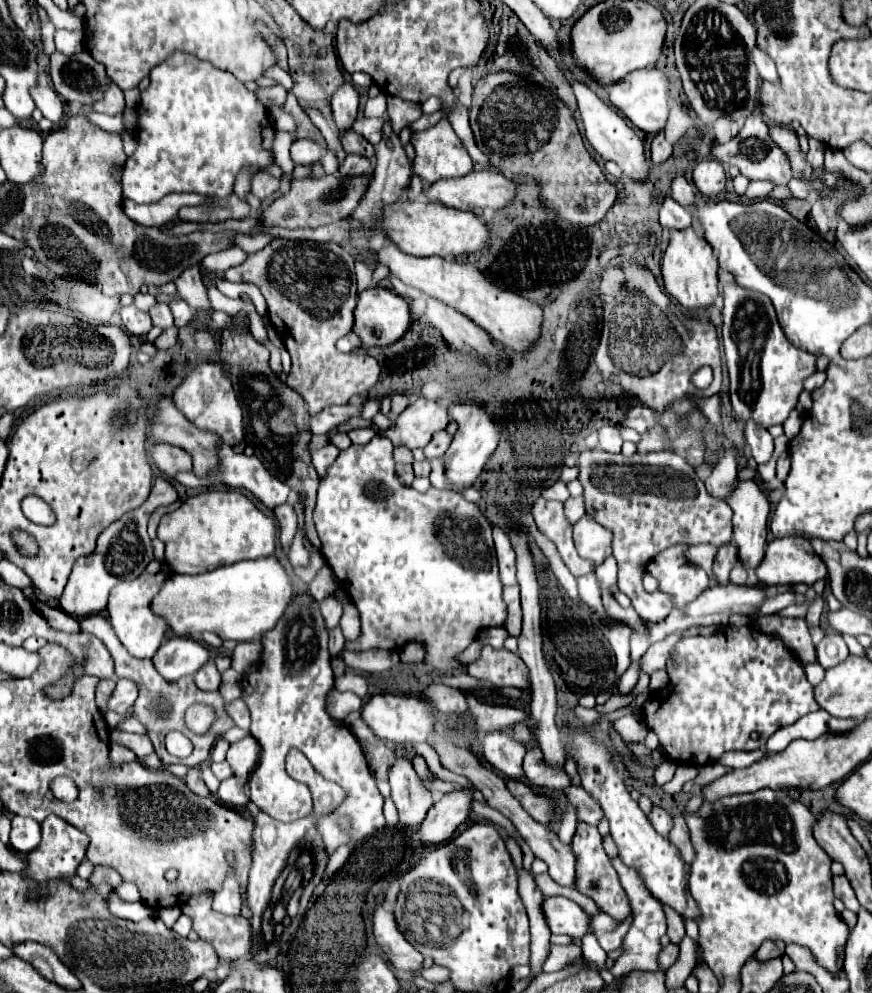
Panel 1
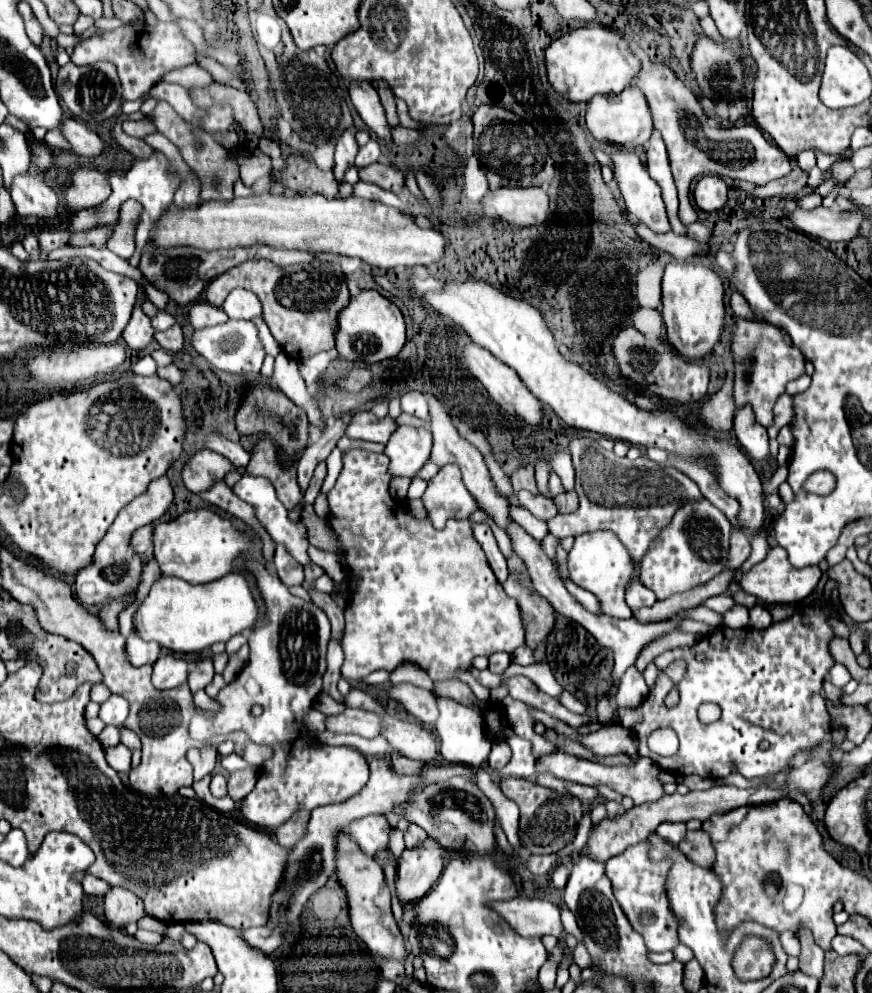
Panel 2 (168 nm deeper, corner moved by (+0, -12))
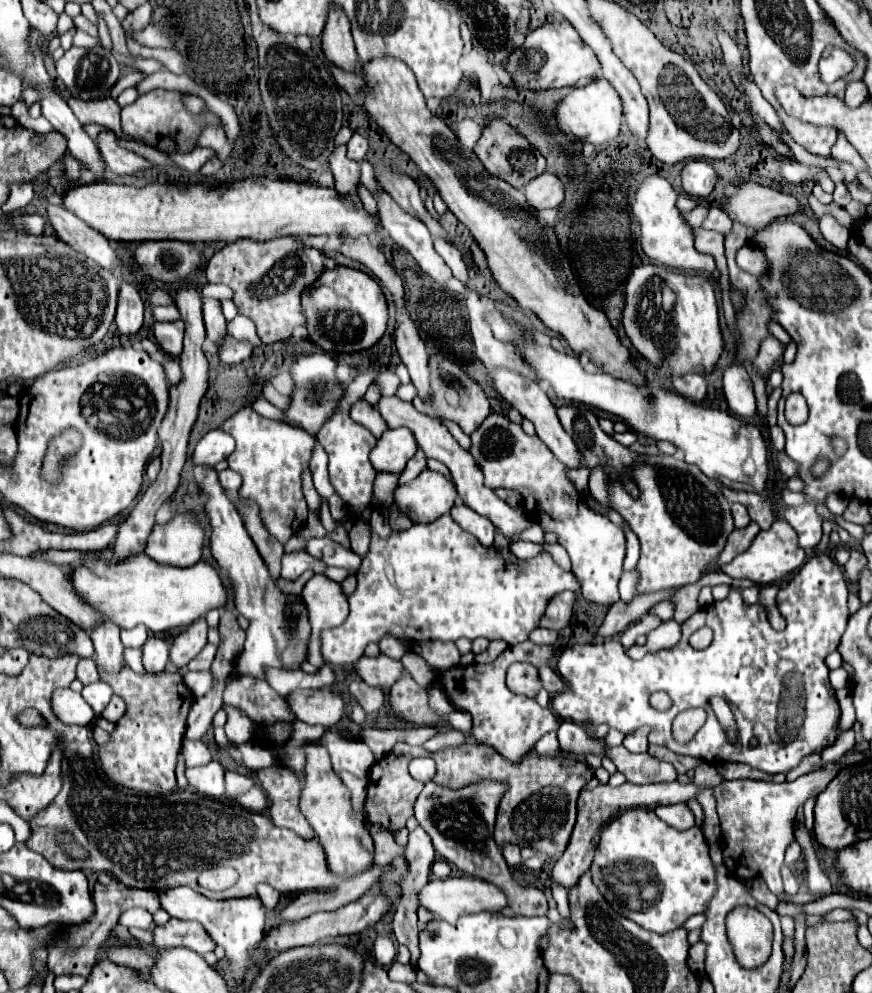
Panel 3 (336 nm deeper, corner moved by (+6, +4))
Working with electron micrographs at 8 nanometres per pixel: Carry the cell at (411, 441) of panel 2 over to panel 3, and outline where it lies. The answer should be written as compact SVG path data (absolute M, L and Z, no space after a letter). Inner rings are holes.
M390 428L372 448L370 462L376 472L400 474L416 450L418 444L408 428Z

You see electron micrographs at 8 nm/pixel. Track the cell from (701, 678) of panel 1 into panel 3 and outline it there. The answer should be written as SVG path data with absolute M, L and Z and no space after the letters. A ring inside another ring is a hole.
M814 554L814 556L808 558L806 564L796 572L796 576L788 582L788 586L784 586L784 588L778 592L776 606L778 606L778 612L782 614L782 618L786 620L786 628L784 628L784 630L774 630L774 628L770 626L768 614L766 614L766 610L764 610L762 604L746 604L746 602L742 600L742 596L740 596L738 590L730 590L728 598L724 598L724 600L720 600L720 602L712 602L710 606L700 608L700 610L694 612L686 622L682 622L682 638L680 638L678 646L674 646L674 648L670 648L670 650L660 650L660 652L648 654L648 656L644 656L640 662L636 662L636 660L632 660L630 656L626 656L626 650L624 650L624 646L622 646L618 640L604 640L604 642L600 642L600 644L586 644L586 646L570 646L570 648L564 648L562 654L560 654L560 658L558 658L558 672L562 674L564 684L566 684L568 690L558 692L558 694L550 700L550 702L552 702L552 710L554 710L556 716L560 716L562 720L568 720L568 718L570 718L570 720L576 722L576 724L608 724L608 726L612 726L612 728L624 732L624 734L630 734L630 732L634 732L634 730L640 728L640 726L652 726L650 744L658 744L658 746L670 748L670 750L676 752L676 754L688 754L688 756L706 760L706 762L710 762L710 764L712 764L712 762L744 762L744 764L750 764L752 768L758 768L758 770L768 772L768 774L788 772L788 770L796 768L796 766L802 762L802 758L806 758L806 756L810 756L810 754L814 754L814 752L822 752L826 746L832 746L834 740L836 740L836 736L838 736L838 734L836 734L836 728L838 728L838 720L840 720L840 706L838 706L838 700L836 700L836 692L832 690L832 686L830 686L830 682L828 682L828 668L826 668L822 662L824 662L824 658L826 658L830 652L834 652L834 650L838 648L840 636L842 636L844 630L846 630L846 624L848 624L848 618L850 618L850 612L848 612L846 602L848 602L848 584L846 584L842 566L838 566L838 564L834 562L834 558L830 558L828 554ZM700 626L708 626L708 628L712 628L712 632L714 632L712 644L710 644L708 648L704 648L704 650L696 650L696 648L692 648L690 642L688 642L690 634L696 632ZM658 690L666 692L666 694L672 698L672 706L670 706L666 712L654 710L654 708L650 706L650 702L648 702L648 700L650 700L650 694L654 694L654 692L658 692ZM712 696L722 696L722 698L728 702L728 706L732 708L732 714L734 714L734 706L736 706L736 710L738 710L738 712L734 714L736 726L738 726L738 740L736 740L736 742L730 742L730 740L726 738L724 728L720 726L716 714L712 712L712 708L710 708L710 698L712 698ZM686 708L704 708L706 714L708 714L708 718L706 718L704 726L698 730L698 734L694 736L692 742L688 742L688 744L678 744L678 742L672 738L672 730L670 730L670 728L672 728L672 720L676 718L676 714L682 712L682 710L686 710Z

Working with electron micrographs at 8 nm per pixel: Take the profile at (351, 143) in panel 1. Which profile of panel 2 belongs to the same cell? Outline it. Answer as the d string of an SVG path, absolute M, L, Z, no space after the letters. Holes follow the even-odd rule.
M382 162L358 168L358 174L362 180L368 180L368 182L372 182L380 188L386 188L394 194L398 194L402 190L402 184L404 184L404 174L396 172L392 166L382 164Z

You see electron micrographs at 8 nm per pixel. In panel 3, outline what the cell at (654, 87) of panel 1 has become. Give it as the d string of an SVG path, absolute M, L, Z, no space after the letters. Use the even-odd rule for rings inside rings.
M606 80L590 82L584 88L572 88L564 96L564 100L558 102L554 110L556 128L566 138L574 138L580 142L590 142L590 144L602 144L616 138L620 132L620 118L622 118L620 96L614 92L614 88L610 88Z

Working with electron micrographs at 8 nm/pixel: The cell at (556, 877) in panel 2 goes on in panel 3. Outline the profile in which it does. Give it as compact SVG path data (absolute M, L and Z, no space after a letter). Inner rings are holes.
M552 884L552 896L556 900L556 906L558 906L558 912L562 914L562 918L570 920L570 908L568 908L568 892L564 888L558 888L556 884Z

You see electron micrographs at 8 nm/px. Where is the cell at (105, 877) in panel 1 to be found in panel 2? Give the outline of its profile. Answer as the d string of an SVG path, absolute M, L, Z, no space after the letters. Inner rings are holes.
M114 886L106 892L104 910L108 922L116 926L124 926L126 922L136 922L144 916L142 900L134 892L120 886Z

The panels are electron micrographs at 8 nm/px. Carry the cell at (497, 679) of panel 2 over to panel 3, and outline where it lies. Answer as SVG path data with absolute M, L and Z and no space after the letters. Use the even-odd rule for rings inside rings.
M516 662L508 668L506 684L514 694L522 694L528 698L534 698L538 694L538 690L542 688L538 670L526 662Z

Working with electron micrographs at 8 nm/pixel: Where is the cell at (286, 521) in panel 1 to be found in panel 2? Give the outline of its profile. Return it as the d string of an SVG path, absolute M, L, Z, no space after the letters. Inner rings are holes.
M284 544L276 546L274 552L274 568L278 578L286 584L286 586L294 586L294 584L302 584L304 580L304 572L302 572L302 564L298 564L292 554L286 550Z

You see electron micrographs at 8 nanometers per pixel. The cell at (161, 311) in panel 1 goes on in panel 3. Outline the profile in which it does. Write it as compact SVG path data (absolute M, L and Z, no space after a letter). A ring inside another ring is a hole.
M182 320L176 322L156 322L154 324L154 338L172 356L182 354L182 338L184 338L184 324Z

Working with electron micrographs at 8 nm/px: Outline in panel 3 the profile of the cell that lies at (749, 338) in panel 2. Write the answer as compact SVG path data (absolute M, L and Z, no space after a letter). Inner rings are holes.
M770 336L760 344L760 352L752 362L760 370L760 374L766 376L766 372L772 370L772 364L782 356L782 352L784 352L784 344L774 336Z

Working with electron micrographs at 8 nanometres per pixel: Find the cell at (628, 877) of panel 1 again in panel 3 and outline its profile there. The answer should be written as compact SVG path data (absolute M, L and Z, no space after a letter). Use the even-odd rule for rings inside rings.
M646 808L626 810L626 812L622 812L620 816L616 816L616 818L602 830L600 842L598 842L598 848L596 848L592 866L590 866L590 876L592 876L592 882L596 884L596 888L600 890L600 894L606 896L606 900L610 902L610 906L612 906L620 916L624 916L624 918L640 924L640 926L646 928L646 930L656 932L656 934L672 932L672 930L680 928L690 916L694 916L694 914L698 914L698 912L704 912L704 910L706 910L704 906L712 900L712 896L714 896L714 892L716 892L716 878L714 878L714 876L716 876L716 866L712 864L712 860L710 860L710 856L708 856L708 842L706 842L702 830L700 830L698 826L694 826L694 828L690 828L690 830L682 830L682 832L680 832L680 830L674 830L674 828L670 828L666 822L662 822L652 810L646 810Z

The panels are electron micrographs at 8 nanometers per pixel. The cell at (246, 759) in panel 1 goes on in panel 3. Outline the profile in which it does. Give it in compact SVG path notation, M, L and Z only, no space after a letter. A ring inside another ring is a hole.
M232 770L226 772L226 798L228 800L234 800L236 796L248 792L252 786L254 786L254 780L250 780L248 776L242 776Z

